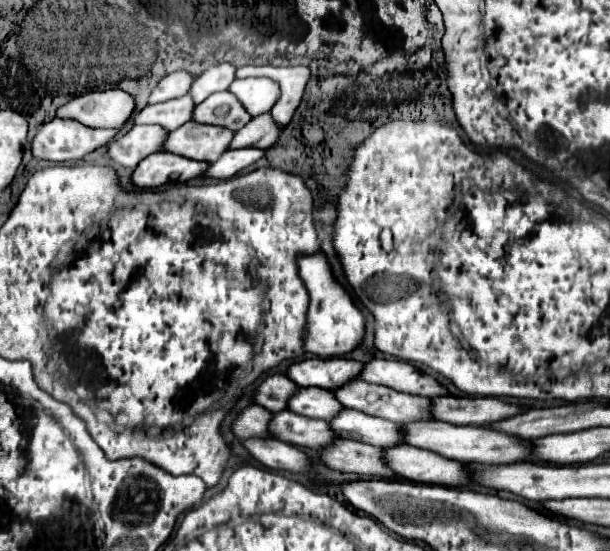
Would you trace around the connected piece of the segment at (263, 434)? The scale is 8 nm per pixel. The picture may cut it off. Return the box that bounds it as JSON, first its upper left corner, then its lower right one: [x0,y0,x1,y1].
[232,404,272,440]

